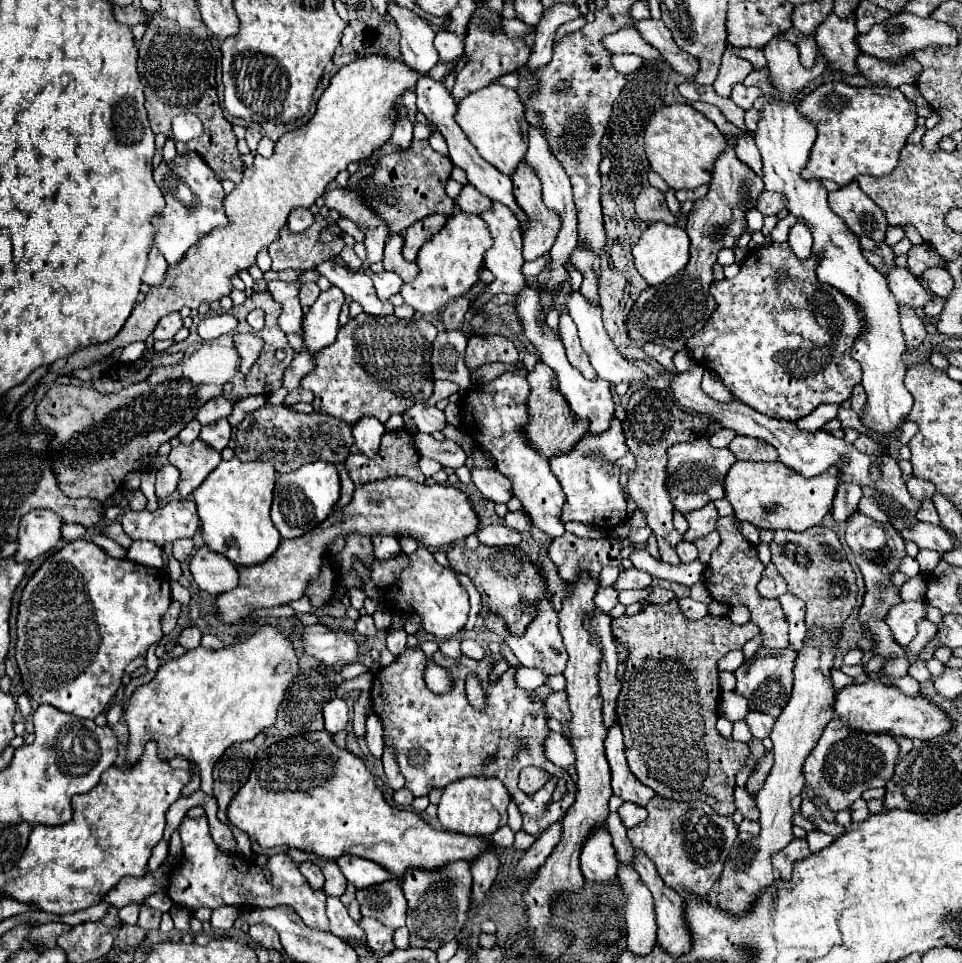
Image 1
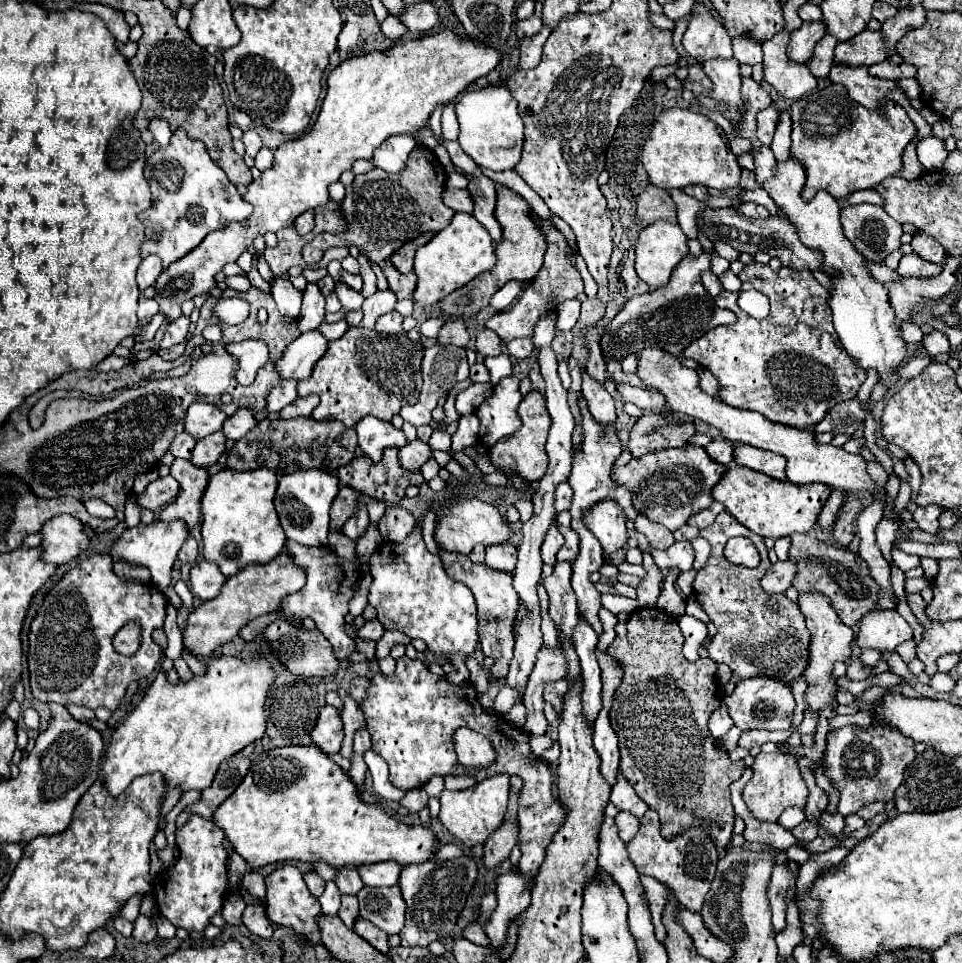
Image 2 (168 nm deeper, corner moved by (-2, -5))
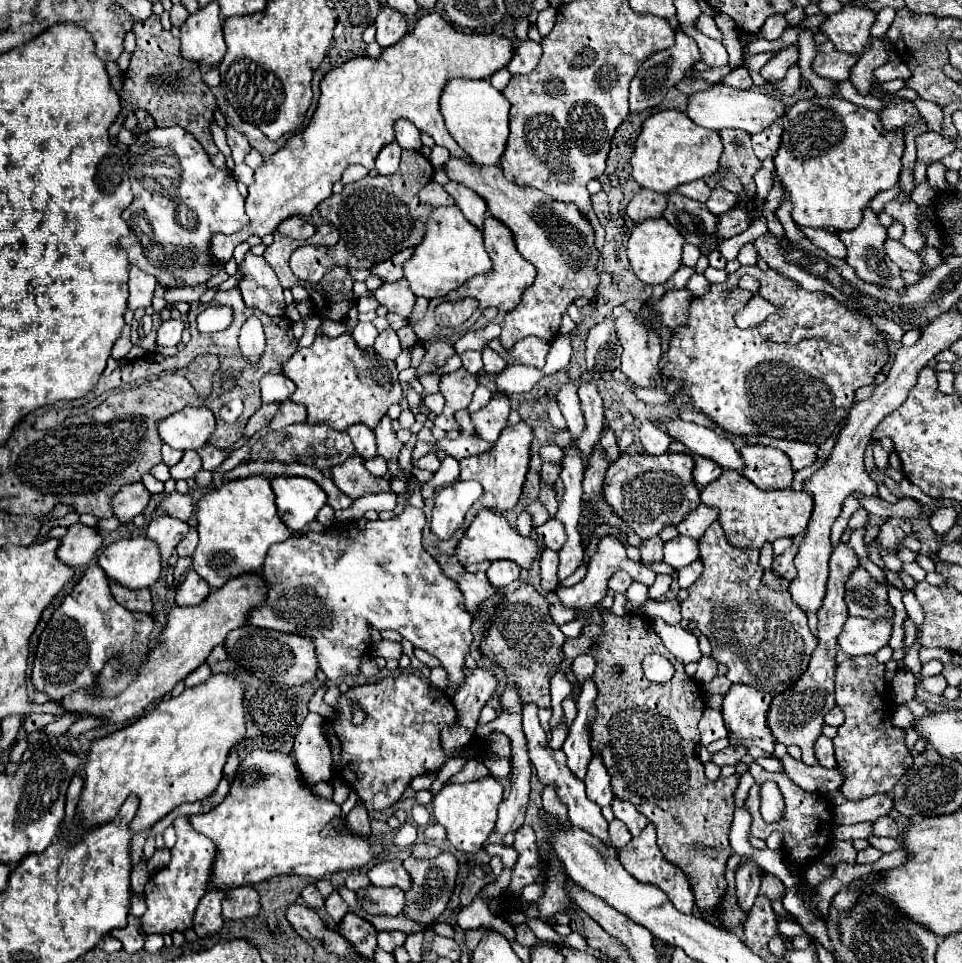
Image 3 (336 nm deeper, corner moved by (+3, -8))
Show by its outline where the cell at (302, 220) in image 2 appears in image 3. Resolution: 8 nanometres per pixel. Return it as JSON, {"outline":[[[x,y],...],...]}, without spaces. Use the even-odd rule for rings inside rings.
{"outline":[[[288,217],[286,221],[280,223],[278,231],[292,237],[292,239],[306,239],[306,237],[314,235],[314,225],[310,225],[302,217]]]}

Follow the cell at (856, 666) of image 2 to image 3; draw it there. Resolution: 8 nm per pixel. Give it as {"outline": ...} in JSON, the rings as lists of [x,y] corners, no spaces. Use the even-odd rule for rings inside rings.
{"outline":[[[874,655],[848,657],[836,667],[835,701],[842,707],[846,721],[838,727],[838,735],[832,741],[838,763],[836,767],[840,769],[844,779],[840,791],[848,801],[858,801],[876,793],[892,791],[894,783],[914,763],[912,753],[906,747],[906,731],[894,727],[882,709],[888,705],[886,701],[892,701],[888,697],[884,671],[886,667],[878,663]]]}

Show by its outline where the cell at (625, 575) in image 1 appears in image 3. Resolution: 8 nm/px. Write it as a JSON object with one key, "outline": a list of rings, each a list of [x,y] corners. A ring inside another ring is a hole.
{"outline":[[[616,571],[610,579],[608,579],[608,589],[614,593],[626,593],[626,589],[630,587],[632,579],[630,575],[626,575],[624,571]]]}

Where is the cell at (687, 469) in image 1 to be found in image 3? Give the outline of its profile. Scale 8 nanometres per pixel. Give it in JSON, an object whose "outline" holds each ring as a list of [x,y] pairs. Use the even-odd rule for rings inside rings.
{"outline":[[[626,453],[616,459],[604,479],[604,497],[618,511],[626,525],[630,525],[640,539],[658,535],[668,525],[678,525],[690,511],[700,505],[700,491],[692,477],[694,457],[688,453]]]}

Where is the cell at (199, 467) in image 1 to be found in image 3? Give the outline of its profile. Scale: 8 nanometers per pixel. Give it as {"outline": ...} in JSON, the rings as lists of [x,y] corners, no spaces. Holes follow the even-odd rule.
{"outline":[[[164,513],[152,517],[146,535],[148,535],[152,541],[158,541],[158,543],[160,543],[160,551],[162,551],[164,565],[168,563],[168,557],[172,555],[172,551],[176,549],[176,545],[180,543],[180,539],[188,533],[188,529],[190,529],[190,527],[188,527],[186,521],[174,519],[174,517],[164,515]]]}

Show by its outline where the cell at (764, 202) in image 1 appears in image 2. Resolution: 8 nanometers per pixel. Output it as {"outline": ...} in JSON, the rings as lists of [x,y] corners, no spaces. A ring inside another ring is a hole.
{"outline":[[[743,202],[743,204],[739,206],[739,214],[747,216],[747,218],[767,218],[767,216],[771,216],[765,206],[753,204],[753,202]]]}

